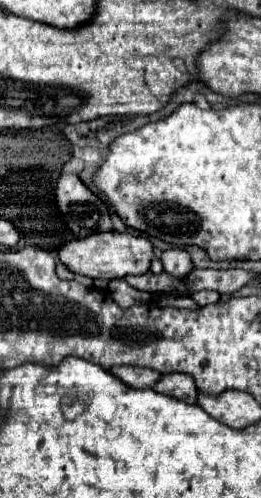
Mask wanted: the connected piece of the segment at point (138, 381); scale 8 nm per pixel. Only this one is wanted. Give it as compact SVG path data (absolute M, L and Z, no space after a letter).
M122 365L122 367L114 367L110 369L110 373L118 379L122 379L126 385L134 387L134 389L144 389L144 387L152 387L160 375L152 369L146 367L132 367L132 365Z

